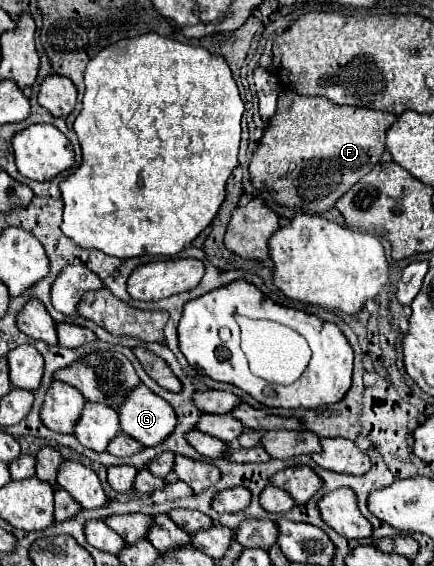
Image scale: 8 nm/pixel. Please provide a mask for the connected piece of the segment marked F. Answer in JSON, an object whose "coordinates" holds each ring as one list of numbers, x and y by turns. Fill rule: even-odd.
{"coordinates":[[282,91,278,109,250,159,256,189,270,191,274,201,302,213,326,213,334,203,380,161,386,131,396,115,348,105,334,105,326,97,302,97]]}

